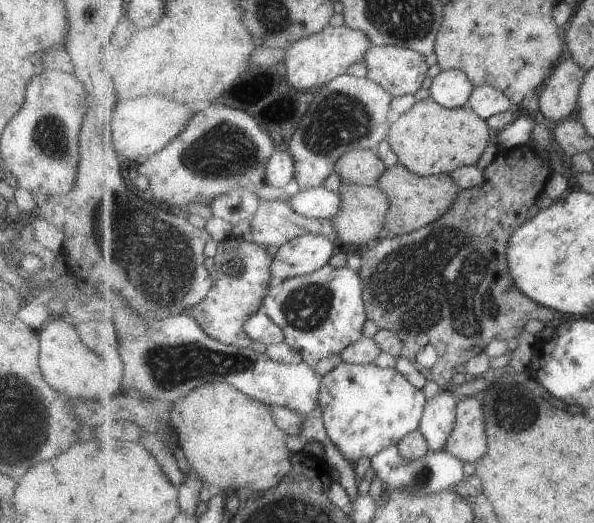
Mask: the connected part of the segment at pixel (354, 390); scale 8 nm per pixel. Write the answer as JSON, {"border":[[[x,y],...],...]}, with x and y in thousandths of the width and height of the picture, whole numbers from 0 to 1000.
{"border":[[[582,688],[544,719],[537,759],[551,832],[588,883],[628,876],[704,822],[721,767],[714,748],[667,704],[596,698]]]}

